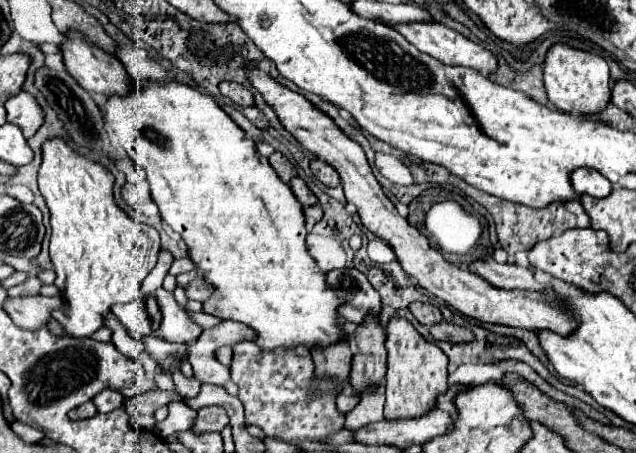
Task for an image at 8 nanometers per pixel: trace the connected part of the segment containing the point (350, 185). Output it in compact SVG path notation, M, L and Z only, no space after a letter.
M247 62L245 64L245 74L247 80L251 82L251 86L255 90L259 90L265 98L265 102L275 110L279 122L283 124L283 128L287 132L291 132L297 142L309 150L311 154L315 154L319 160L325 160L327 164L331 164L337 174L341 176L341 184L345 190L345 198L347 202L355 204L363 226L373 232L375 236L387 240L387 244L393 248L399 264L403 266L403 270L425 290L429 290L431 294L435 294L437 298L445 300L449 306L457 308L461 314L481 320L481 322L497 322L497 324L507 324L507 326L517 326L523 330L543 330L543 328L551 328L559 334L569 334L571 326L575 326L575 322L571 322L571 318L567 318L567 314L563 314L555 304L543 302L541 296L535 294L527 294L525 290L501 290L491 286L489 282L485 282L481 276L469 272L467 268L449 264L431 244L425 236L421 236L393 206L393 202L385 196L385 190L381 188L381 184L377 182L377 178L371 172L371 166L365 158L363 148L351 140L347 134L343 134L343 130L339 130L339 126L323 112L317 110L315 104L311 104L305 96L281 86L279 82L275 82L267 72L259 70L257 62Z

